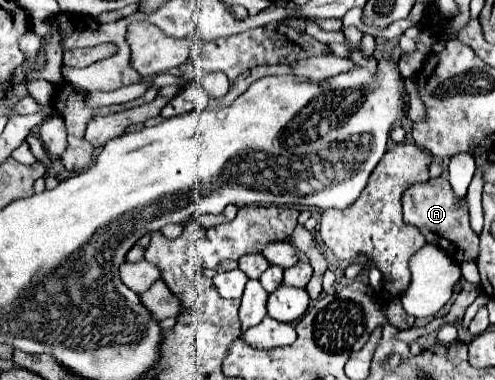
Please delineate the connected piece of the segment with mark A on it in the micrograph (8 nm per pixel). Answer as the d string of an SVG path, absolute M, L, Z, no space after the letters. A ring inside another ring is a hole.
M443 177L429 179L425 183L413 183L403 193L403 219L407 225L413 225L423 231L427 243L441 247L455 263L477 261L479 257L479 237L469 225L469 207L467 199L457 199L449 181Z

